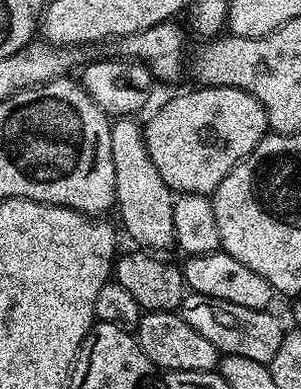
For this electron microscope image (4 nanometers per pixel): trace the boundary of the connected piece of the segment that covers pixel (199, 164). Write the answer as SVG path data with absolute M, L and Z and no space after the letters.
M196 86L193 92L184 92L173 100L168 100L143 125L144 141L150 154L150 162L158 166L158 174L162 174L162 182L171 188L173 193L198 194L208 196L215 192L222 178L234 170L243 160L253 155L262 137L269 135L266 110L254 94L241 88L210 88Z

